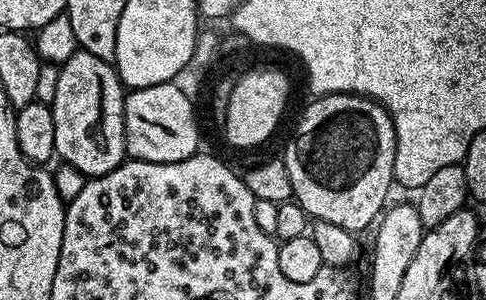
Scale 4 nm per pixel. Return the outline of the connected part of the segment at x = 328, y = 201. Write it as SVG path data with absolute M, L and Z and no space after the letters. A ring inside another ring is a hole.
M351 90L329 96L317 95L315 99L305 106L296 124L296 133L282 153L286 170L290 170L292 195L313 221L334 222L334 226L342 226L342 230L360 234L363 228L371 229L377 223L389 203L388 191L394 188L394 154L398 151L398 137L389 112L379 100L356 96Z

